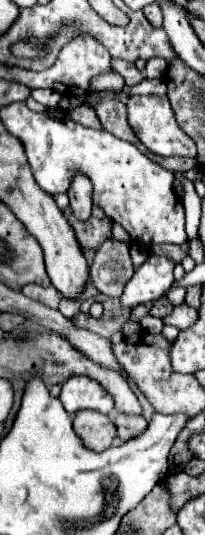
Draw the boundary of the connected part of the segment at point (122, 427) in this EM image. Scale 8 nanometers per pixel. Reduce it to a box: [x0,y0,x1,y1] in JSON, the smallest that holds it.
[115,414,147,442]

